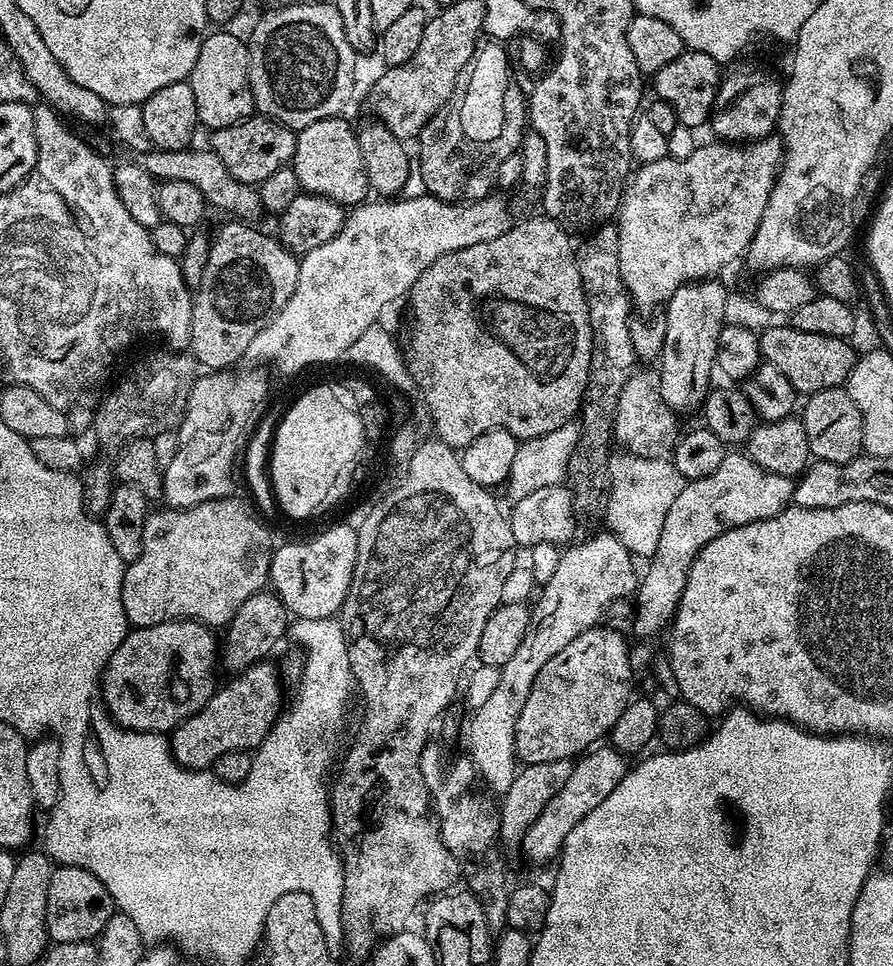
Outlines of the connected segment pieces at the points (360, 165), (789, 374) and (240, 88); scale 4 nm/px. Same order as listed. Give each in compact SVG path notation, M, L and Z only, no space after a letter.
M340 116L322 118L296 132L296 149L290 167L298 174L298 182L305 193L325 196L345 206L359 206L369 199L360 137L357 129L351 128Z
M791 326L768 328L759 333L760 354L767 363L774 365L798 394L821 392L827 388L841 387L858 359L858 352L848 345L845 338L834 338L826 334L806 334Z
M212 30L205 36L202 50L198 50L198 62L194 62L194 70L190 77L198 121L203 127L205 124L208 130L234 126L247 120L254 112L248 66L242 68L230 66L236 64L236 60L248 64L248 54L242 54L245 41L232 32L224 31L228 30Z

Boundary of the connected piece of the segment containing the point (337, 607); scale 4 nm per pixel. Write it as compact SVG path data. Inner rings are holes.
M338 522L308 542L280 545L273 551L269 585L285 608L297 619L335 617L342 609L349 592L353 570L357 560L357 545L354 533L345 522Z

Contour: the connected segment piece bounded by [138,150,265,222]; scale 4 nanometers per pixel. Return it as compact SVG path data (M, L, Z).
M153 150L145 152L139 157L138 163L146 169L150 175L155 176L157 181L177 180L178 182L190 182L190 186L198 186L198 190L202 190L205 201L209 205L212 204L216 208L221 208L224 212L229 212L229 217L235 218L240 222L256 222L259 216L265 215L264 207L260 201L260 193L251 184L241 184L238 178L234 178L230 174L230 170L226 170L226 166L222 166L222 162L210 150L204 152L192 152L193 150L185 150L182 152L166 152L163 150Z

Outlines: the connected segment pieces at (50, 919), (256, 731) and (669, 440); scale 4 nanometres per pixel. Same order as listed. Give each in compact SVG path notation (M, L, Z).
M61 864L53 867L50 878L50 890L46 894L46 931L52 944L69 944L70 942L92 942L99 937L100 931L110 922L112 916L117 915L116 903L110 898L110 894L94 874L88 870L82 870L78 866L66 866Z
M272 662L252 664L233 675L228 685L217 687L211 698L188 720L170 733L172 757L183 768L208 770L218 758L231 752L247 753L259 748L276 724L280 711L280 680Z
M637 370L630 382L622 386L622 394L618 398L618 410L614 425L614 436L620 440L625 449L634 456L658 460L667 457L675 449L676 441L681 435L682 427L676 421L677 413L665 402L660 393L659 371L644 372Z

